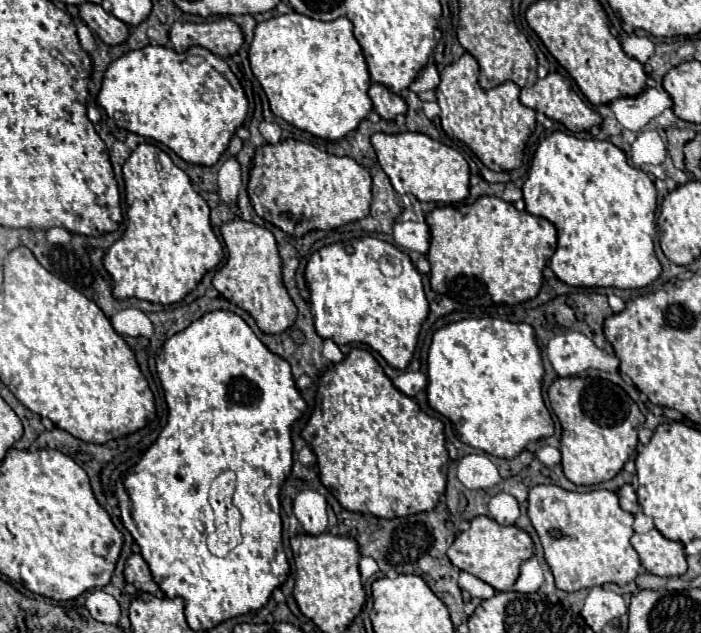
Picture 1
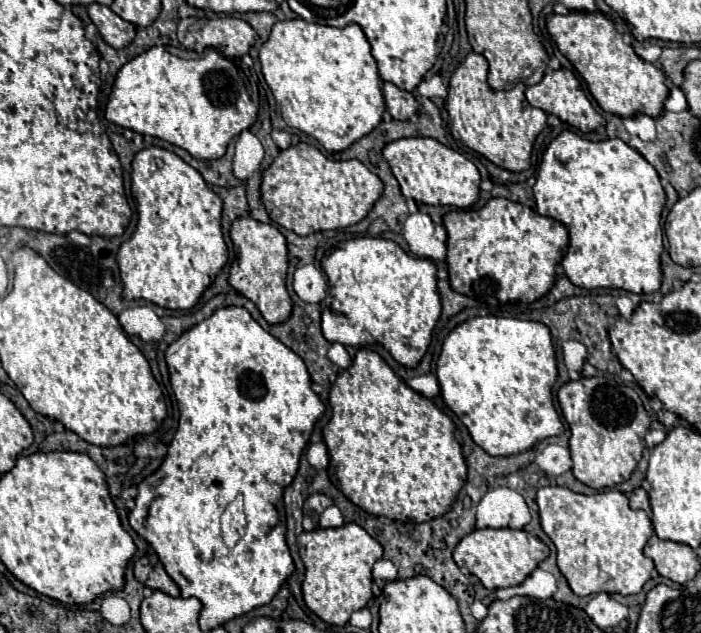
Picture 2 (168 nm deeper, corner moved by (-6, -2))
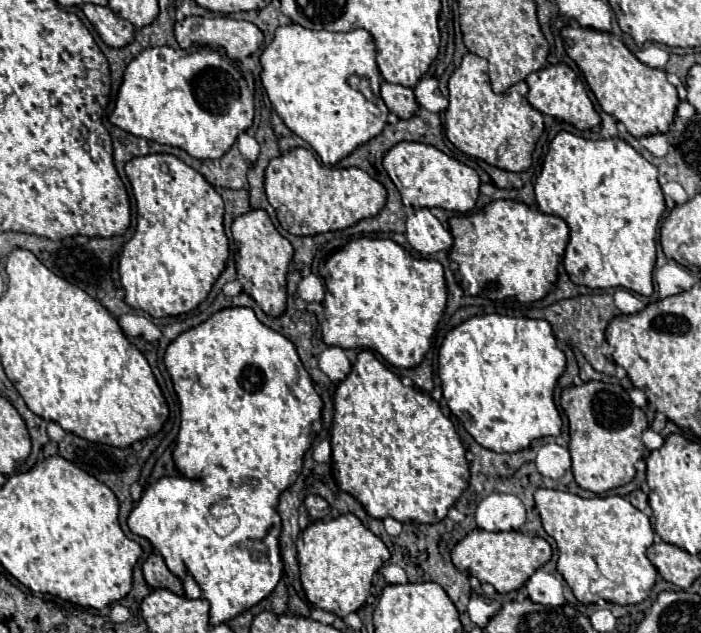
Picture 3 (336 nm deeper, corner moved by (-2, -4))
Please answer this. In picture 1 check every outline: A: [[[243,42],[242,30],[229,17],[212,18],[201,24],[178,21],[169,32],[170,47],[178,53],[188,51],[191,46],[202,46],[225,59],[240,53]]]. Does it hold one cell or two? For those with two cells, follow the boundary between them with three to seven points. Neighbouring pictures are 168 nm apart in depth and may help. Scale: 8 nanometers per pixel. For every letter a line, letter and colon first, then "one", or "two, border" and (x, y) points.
A: one

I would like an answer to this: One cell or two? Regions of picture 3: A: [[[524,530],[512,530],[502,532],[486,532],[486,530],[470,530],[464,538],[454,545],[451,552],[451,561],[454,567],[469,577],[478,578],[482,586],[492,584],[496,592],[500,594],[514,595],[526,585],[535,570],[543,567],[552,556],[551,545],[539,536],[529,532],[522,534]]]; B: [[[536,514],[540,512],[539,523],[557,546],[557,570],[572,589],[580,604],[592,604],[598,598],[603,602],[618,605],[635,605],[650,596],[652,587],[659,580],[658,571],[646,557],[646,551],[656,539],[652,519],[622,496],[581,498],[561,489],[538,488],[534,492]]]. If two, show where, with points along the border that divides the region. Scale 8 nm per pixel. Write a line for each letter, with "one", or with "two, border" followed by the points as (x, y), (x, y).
A: one
B: one

